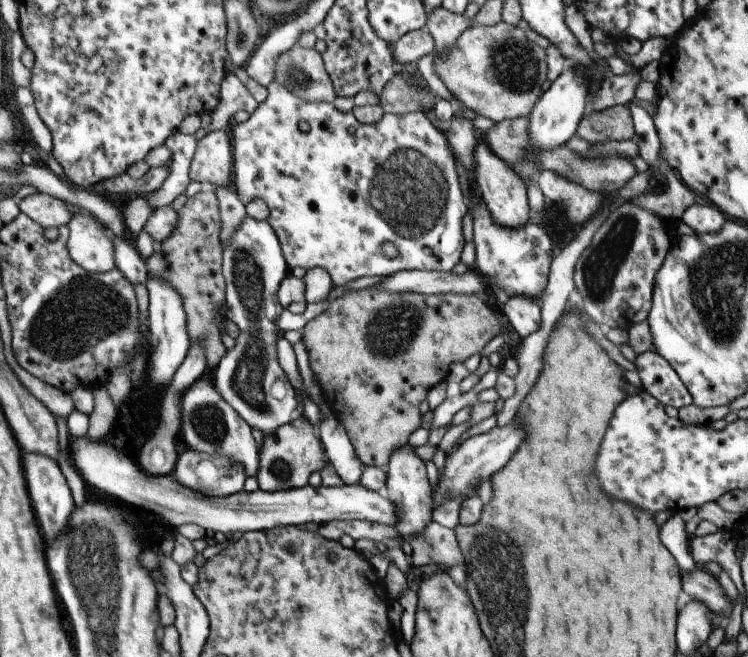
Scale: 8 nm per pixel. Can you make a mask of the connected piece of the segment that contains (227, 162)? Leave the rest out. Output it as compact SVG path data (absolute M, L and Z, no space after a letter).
M228 128L209 130L196 141L188 170L190 180L223 187L232 182L232 150Z

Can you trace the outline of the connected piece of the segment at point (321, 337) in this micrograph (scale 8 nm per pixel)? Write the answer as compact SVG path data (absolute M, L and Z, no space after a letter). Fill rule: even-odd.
M366 287L361 289L347 289L341 296L337 296L327 304L327 308L319 315L307 321L300 332L300 338L307 349L309 368L317 384L322 389L325 397L323 402L330 406L331 414L339 419L344 426L347 438L352 444L356 457L362 462L363 467L376 466L385 469L391 451L398 446L407 443L407 437L411 432L420 427L422 420L419 413L420 402L426 399L427 391L435 386L435 383L445 381L449 372L451 362L465 362L469 357L478 356L481 348L491 340L495 335L501 334L501 328L497 318L493 315L491 309L474 294L433 294L433 296L423 296L423 294L412 293L392 293L377 287Z

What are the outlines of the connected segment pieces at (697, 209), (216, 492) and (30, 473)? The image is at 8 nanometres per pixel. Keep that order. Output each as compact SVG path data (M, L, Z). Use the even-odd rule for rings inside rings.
M691 203L679 220L687 224L693 233L711 234L722 228L726 221L723 213L713 204Z
M189 448L177 457L171 476L180 485L208 497L226 497L238 493L247 477L239 461Z
M23 454L21 458L23 462L23 470L25 470L25 482L27 482L27 494L31 498L33 504L33 512L37 518L37 524L41 528L41 536L45 538L45 542L51 542L51 538L55 538L55 534L59 534L59 530L63 530L63 526L67 524L67 516L73 510L73 500L67 488L67 482L59 470L59 466L55 464L55 460L41 456L41 454Z

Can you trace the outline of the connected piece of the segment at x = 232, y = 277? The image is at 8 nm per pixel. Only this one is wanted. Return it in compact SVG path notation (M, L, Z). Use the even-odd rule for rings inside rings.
M245 217L240 227L231 236L230 242L222 250L222 277L224 278L225 318L233 321L238 333L234 345L227 349L214 368L213 382L218 393L231 405L231 408L252 428L259 429L263 436L271 434L278 426L287 424L296 414L295 393L283 369L277 362L276 342L281 331L275 320L281 314L282 306L277 300L279 283L290 274L283 260L280 244L273 229L265 221Z

